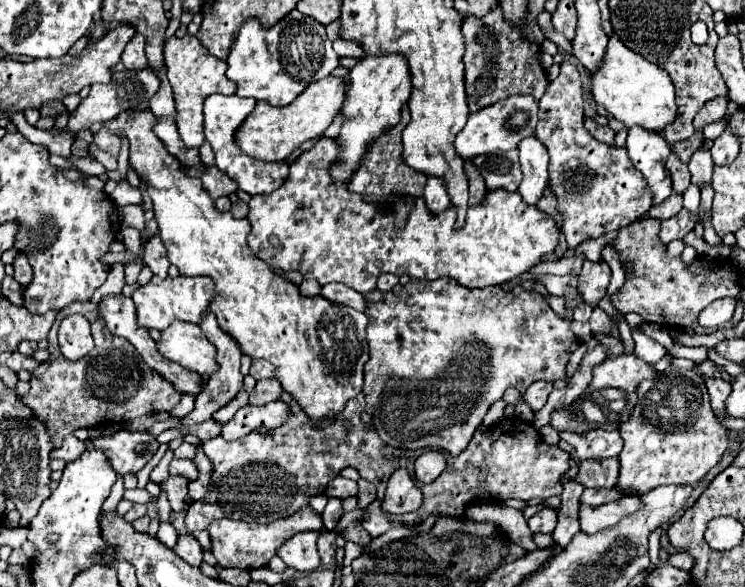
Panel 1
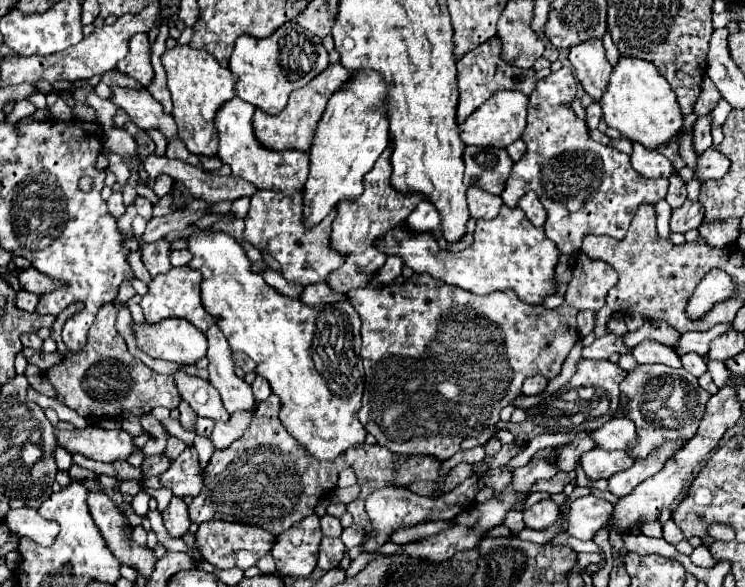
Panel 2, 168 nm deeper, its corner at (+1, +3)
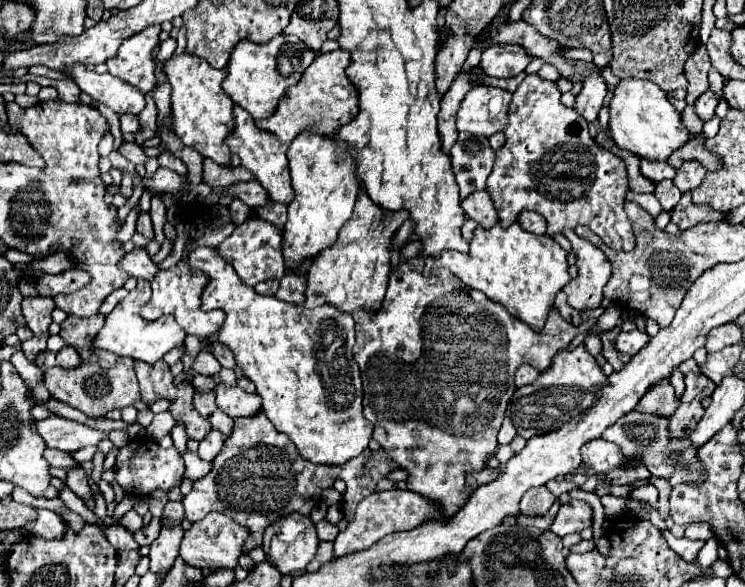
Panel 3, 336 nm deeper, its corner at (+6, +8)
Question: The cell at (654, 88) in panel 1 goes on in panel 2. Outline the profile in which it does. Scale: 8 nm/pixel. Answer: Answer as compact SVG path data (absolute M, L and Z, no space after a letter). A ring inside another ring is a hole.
M619 57L599 105L603 109L603 119L609 127L619 129L623 137L639 141L647 149L657 149L661 143L667 143L673 135L679 133L683 121L673 89L655 69L655 65L643 59Z

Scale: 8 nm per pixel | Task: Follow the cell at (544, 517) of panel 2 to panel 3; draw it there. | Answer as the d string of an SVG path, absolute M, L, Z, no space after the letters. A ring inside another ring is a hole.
M546 486L528 490L520 502L520 512L524 516L544 516L550 510L550 506L554 504L554 500L556 500L556 496Z

